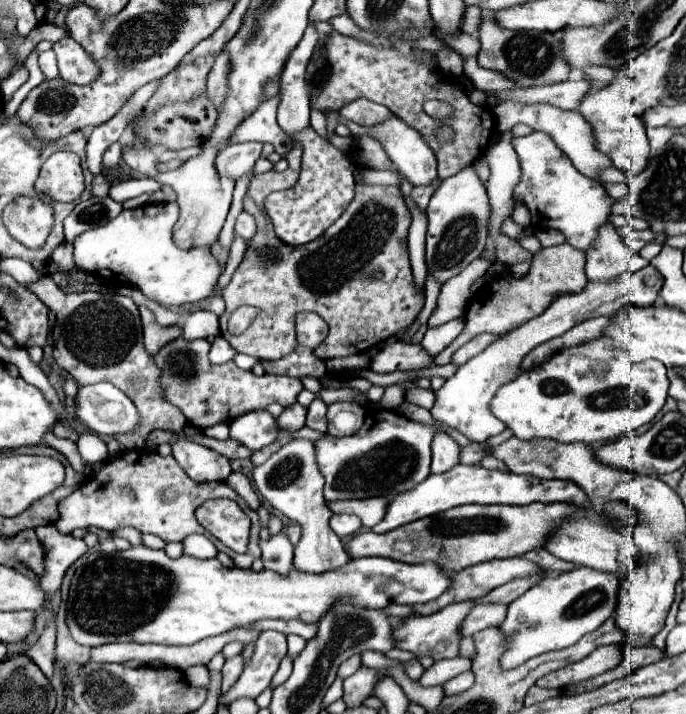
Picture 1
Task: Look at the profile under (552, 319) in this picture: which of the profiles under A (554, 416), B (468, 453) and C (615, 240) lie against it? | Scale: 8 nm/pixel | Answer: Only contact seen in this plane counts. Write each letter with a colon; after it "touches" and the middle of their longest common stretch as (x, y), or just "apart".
A: touches (495, 394)
B: touches (477, 442)
C: touches (618, 276)

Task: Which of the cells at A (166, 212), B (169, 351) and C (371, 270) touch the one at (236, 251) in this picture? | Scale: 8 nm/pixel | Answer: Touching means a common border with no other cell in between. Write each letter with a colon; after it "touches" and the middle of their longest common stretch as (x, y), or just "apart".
A: touches (218, 278)
B: apart
C: touches (237, 266)

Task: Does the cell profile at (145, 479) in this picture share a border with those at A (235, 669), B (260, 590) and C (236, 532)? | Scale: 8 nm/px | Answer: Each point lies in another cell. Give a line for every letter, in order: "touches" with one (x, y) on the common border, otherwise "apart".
A: apart
B: touches (243, 567)
C: touches (214, 535)

